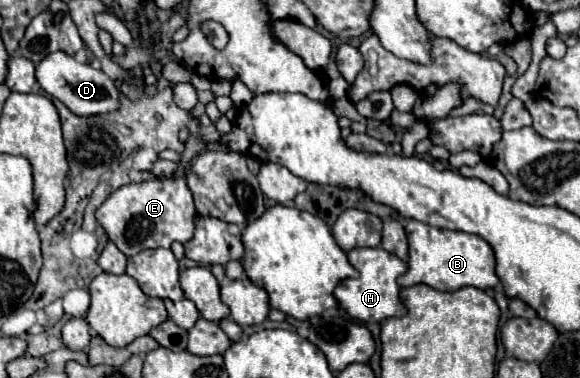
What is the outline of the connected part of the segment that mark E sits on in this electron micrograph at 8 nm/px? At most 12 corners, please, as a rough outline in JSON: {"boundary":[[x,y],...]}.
{"boundary":[[184,172],[114,190],[98,224],[126,256],[186,244]]}

